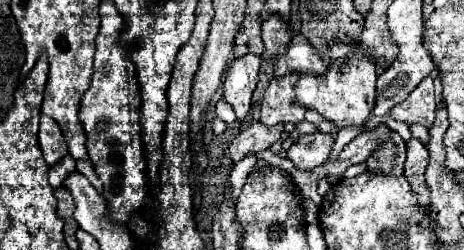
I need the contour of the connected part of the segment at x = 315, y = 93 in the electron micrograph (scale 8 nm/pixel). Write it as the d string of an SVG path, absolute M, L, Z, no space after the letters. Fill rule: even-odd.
M340 42L340 46L332 46L332 66L328 66L322 76L300 74L296 82L296 98L300 106L320 112L338 128L360 126L372 114L376 98L376 78L378 72L372 52L356 44L352 46L352 54L348 54L348 46Z

